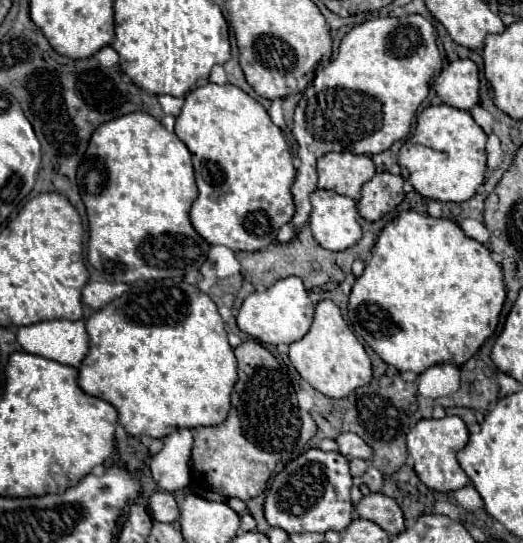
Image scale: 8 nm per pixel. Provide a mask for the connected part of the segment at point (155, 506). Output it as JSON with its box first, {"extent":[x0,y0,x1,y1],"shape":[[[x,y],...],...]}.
{"extent":[149,491,179,523],"shape":[[[155,491],[149,497],[149,511],[151,511],[151,517],[161,523],[175,523],[179,519],[175,497],[167,491]]]}

